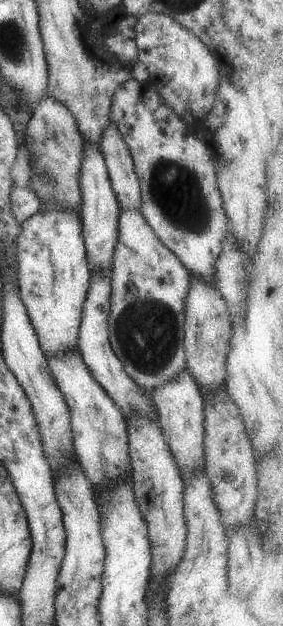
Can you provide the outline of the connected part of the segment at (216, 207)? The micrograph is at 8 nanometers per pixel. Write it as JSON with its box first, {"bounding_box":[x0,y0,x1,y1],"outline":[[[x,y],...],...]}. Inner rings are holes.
{"bounding_box":[109,78,227,285],"outline":[[[133,78],[128,79],[125,83],[122,83],[113,94],[113,97],[111,98],[111,105],[109,108],[109,119],[110,122],[117,128],[117,131],[120,133],[122,141],[124,141],[124,144],[127,146],[127,149],[130,153],[130,158],[133,160],[133,171],[135,174],[135,177],[137,178],[138,184],[139,184],[139,195],[140,195],[140,206],[139,206],[139,213],[142,215],[142,218],[145,220],[145,223],[154,231],[155,237],[158,237],[158,240],[182,263],[182,266],[187,270],[188,273],[194,275],[196,278],[200,278],[201,280],[204,280],[205,282],[208,282],[210,285],[211,283],[211,276],[213,273],[212,265],[214,264],[214,261],[218,258],[218,255],[220,254],[221,246],[220,241],[223,239],[224,233],[226,233],[227,229],[227,218],[225,217],[225,212],[223,211],[222,201],[215,183],[215,174],[213,171],[211,156],[209,155],[208,149],[205,147],[205,143],[200,141],[200,139],[196,139],[194,135],[188,130],[188,125],[184,124],[181,119],[178,117],[178,114],[174,112],[168,105],[166,105],[165,101],[160,99],[159,96],[154,95],[151,90],[152,85],[149,82],[146,83],[139,83],[138,81],[135,81]]]}

